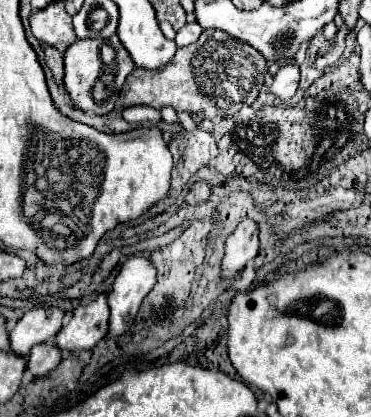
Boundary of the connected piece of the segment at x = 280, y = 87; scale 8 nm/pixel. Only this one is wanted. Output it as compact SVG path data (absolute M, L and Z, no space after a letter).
M290 62L290 64L284 64L276 74L274 74L274 82L272 82L272 92L282 98L284 102L290 100L298 88L298 80L300 80L300 68L298 64Z

